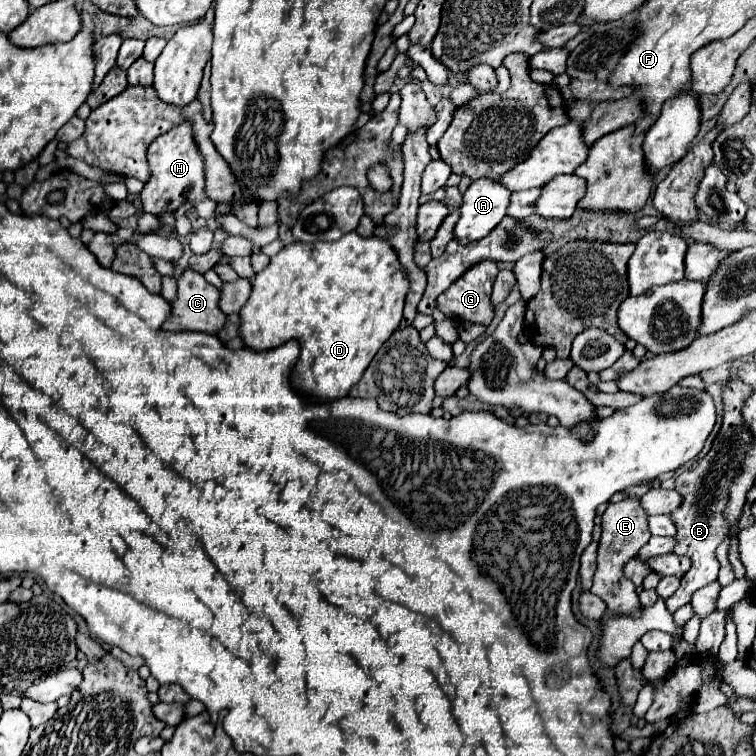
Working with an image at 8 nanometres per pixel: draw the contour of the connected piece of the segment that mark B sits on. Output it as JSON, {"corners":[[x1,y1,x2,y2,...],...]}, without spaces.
{"corners":[[741,380,727,382,723,390,723,424,721,424,719,436,715,438,707,456,701,460,695,460,695,464,689,470,685,470,675,482,675,490,683,494,683,506,679,506,675,514,671,514,677,526,677,534,675,534,677,542,673,552,681,556,689,556,693,566,681,578,681,586,677,588,677,592,669,600,665,600,665,606,669,612,675,612,677,608,689,604,691,596,699,588,717,580,719,562,715,560,715,548,725,540,725,534,727,534,727,526,723,526,723,506,727,504,729,486,735,474,739,474,743,454,747,452,747,442,751,442,753,438,747,426,743,426,743,418,741,418,741,406,749,396,751,396,751,388]]}

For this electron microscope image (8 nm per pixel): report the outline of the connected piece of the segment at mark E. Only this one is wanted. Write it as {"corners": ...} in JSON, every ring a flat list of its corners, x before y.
{"corners":[[625,498,617,504,609,504,601,518,601,540,597,548,597,570,593,576,591,592,599,596,613,614,633,614,639,610,639,598,635,594,633,582,623,574,623,566,637,556,637,550,647,544,651,538,647,530,647,512,641,508,639,500]]}

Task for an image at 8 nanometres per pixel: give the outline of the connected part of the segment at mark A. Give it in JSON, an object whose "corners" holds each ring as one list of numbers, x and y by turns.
{"corners":[[481,178,473,180,459,206,459,220,453,228,453,238,459,244,471,244,485,238,493,226,503,220,511,192,499,182]]}

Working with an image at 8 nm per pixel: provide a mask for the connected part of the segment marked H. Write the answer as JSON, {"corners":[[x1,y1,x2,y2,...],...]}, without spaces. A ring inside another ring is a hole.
{"corners":[[183,122,169,132,155,138,147,150,149,166,151,166,151,178,147,180,145,188,141,190,143,200,143,212,149,214,163,214,163,212,175,212,181,204,189,202,193,204,195,212,203,218,215,216,215,202,209,200,205,194,205,160,197,148,197,142,193,138,191,122]]}

